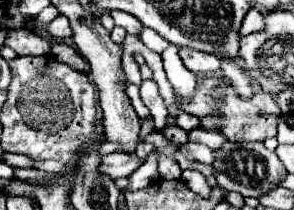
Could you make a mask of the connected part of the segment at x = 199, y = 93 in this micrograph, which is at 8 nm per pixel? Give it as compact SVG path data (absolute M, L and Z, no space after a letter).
M198 77L198 85L196 85L196 91L192 95L192 99L184 105L184 111L194 115L194 117L204 117L208 113L212 113L214 105L208 97L208 91L212 89L212 85L216 85L218 79L216 77Z

